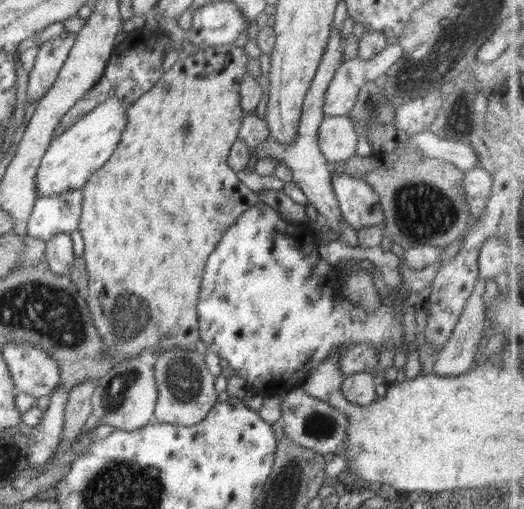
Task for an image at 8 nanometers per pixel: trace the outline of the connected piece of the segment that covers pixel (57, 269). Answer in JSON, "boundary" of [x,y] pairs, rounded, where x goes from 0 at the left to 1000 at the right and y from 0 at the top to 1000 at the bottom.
{"boundary":[[[115,456],[95,464],[88,475],[88,497],[84,497],[88,525],[95,527],[103,538],[122,542],[132,536],[143,507],[134,458]]]}

